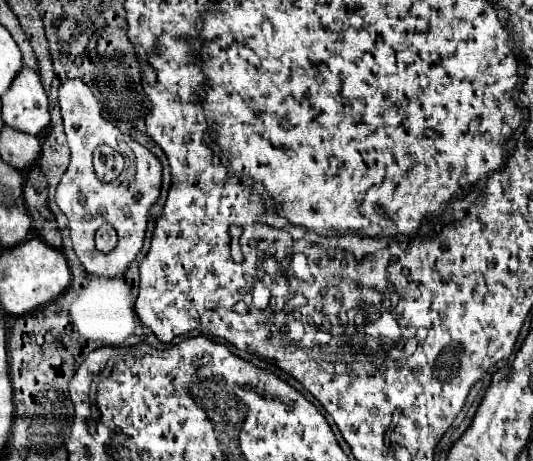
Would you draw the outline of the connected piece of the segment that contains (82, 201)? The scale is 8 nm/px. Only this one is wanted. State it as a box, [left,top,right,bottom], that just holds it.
[56,80,162,276]

